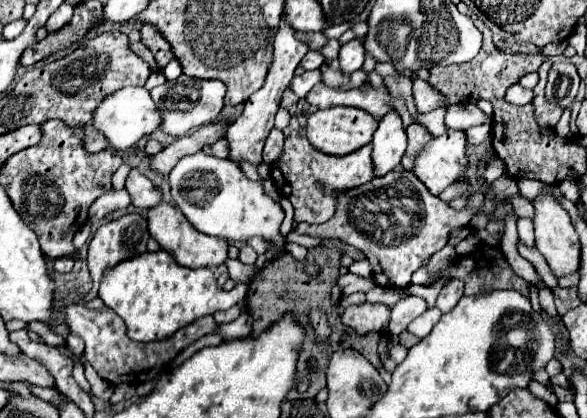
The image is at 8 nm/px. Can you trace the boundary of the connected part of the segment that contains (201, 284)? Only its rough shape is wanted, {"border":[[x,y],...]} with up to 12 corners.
{"border":[[166,251],[108,269],[100,299],[132,341],[230,309],[246,285]]}

